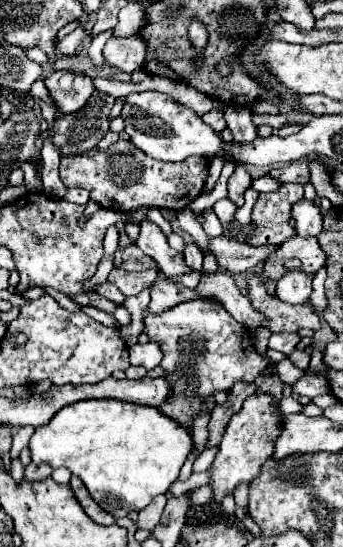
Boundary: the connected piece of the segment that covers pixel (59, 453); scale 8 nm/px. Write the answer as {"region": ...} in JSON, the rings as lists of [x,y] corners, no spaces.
{"region":[[[83,400],[65,406],[51,418],[51,422],[35,428],[29,440],[29,452],[33,464],[49,464],[51,468],[69,468],[71,474],[79,476],[87,486],[93,500],[113,514],[115,518],[127,516],[131,510],[145,508],[157,494],[165,494],[169,486],[177,480],[179,468],[189,456],[193,440],[175,426],[169,418],[159,414],[153,406],[139,406],[121,400]]]}

